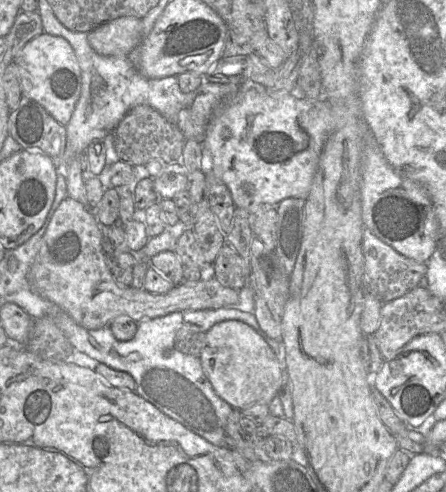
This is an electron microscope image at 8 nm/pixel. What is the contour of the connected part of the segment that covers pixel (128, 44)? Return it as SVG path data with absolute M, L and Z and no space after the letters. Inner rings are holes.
M123 16L87 33L90 46L103 56L127 56L140 42L141 19Z

